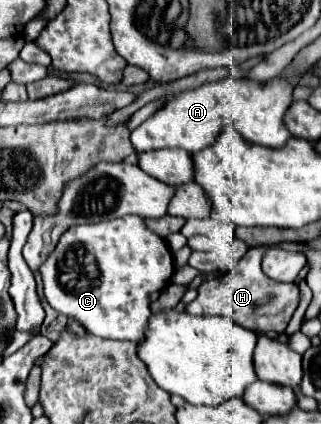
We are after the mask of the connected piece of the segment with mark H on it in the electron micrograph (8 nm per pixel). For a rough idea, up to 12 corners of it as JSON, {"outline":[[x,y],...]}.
{"outline":[[249,248],[187,306],[247,330],[283,334],[297,284],[277,284]]}

